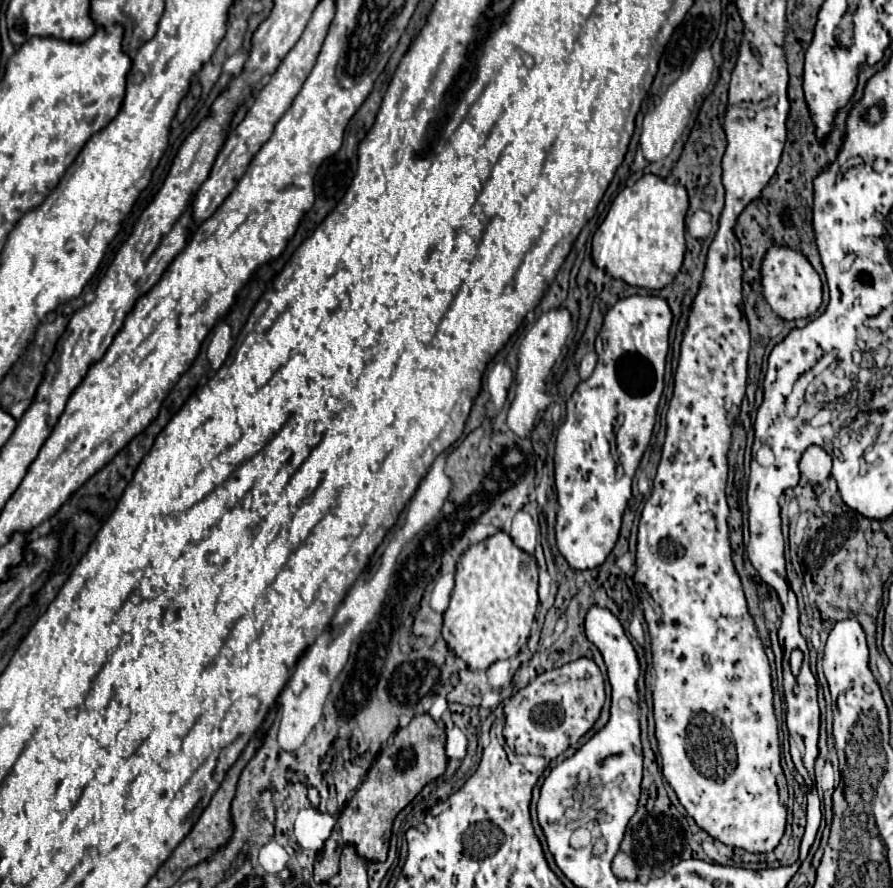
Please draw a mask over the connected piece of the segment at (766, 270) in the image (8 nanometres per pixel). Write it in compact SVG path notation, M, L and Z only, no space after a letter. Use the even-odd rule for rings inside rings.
M771 247L763 259L763 295L771 309L783 319L811 317L821 305L821 281L811 263L789 247Z

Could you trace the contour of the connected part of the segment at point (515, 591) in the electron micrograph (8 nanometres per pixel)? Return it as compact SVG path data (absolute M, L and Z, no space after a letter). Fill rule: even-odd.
M497 531L489 539L471 545L457 563L455 589L443 619L443 639L471 671L487 669L499 659L515 657L529 639L539 603L539 567L533 555L525 555L513 539Z

